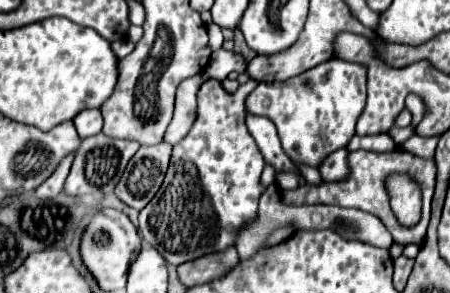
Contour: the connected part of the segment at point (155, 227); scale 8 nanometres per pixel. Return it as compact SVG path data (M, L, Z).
M207 79L207 81L199 87L199 91L197 91L197 119L195 119L193 127L189 129L189 133L187 133L177 145L173 145L173 151L171 151L171 167L167 169L167 175L165 175L165 179L163 179L163 185L161 185L161 189L157 191L157 195L147 203L147 207L139 213L139 229L141 229L143 239L145 239L149 245L153 245L153 247L167 259L167 263L171 263L171 265L181 265L181 263L185 263L185 261L197 259L197 257L207 255L207 253L225 251L227 247L235 245L235 237L237 237L237 231L241 229L241 225L245 225L247 221L255 219L259 195L265 191L265 187L261 185L261 174L265 166L265 161L263 155L261 155L261 151L259 151L259 147L257 147L257 143L253 141L253 137L249 135L249 131L247 131L247 127L245 127L245 99L247 99L247 95L249 95L255 87L257 87L257 81L253 81L253 79L249 79L245 85L239 85L239 89L237 89L235 93L227 93L227 91L221 87L221 83L219 83L217 79Z

